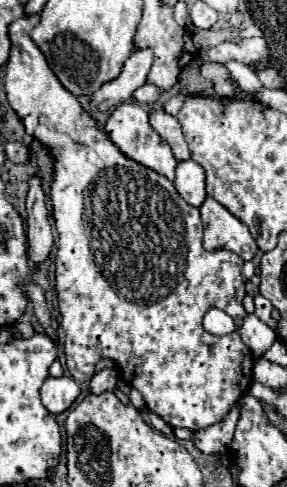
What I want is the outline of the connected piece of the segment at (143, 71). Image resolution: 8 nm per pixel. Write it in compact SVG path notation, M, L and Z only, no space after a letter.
M141 50L141 52L133 52L121 74L111 80L111 82L105 82L95 94L91 94L89 102L93 106L97 106L99 112L105 112L109 108L115 108L119 104L123 104L125 100L131 98L131 94L143 86L147 80L147 74L149 74L149 68L153 64L153 52L149 50Z

